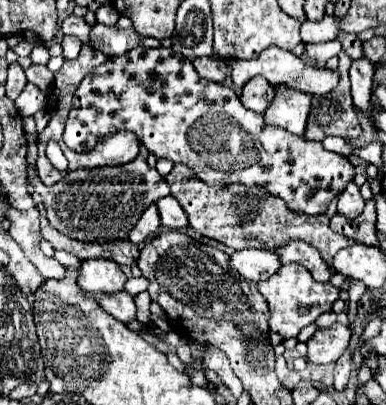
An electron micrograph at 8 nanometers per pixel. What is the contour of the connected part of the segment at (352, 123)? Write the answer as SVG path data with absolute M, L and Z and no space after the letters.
M339 84L331 94L313 98L311 116L305 130L307 140L323 140L325 136L359 140L361 134L363 130L353 110L349 84Z

